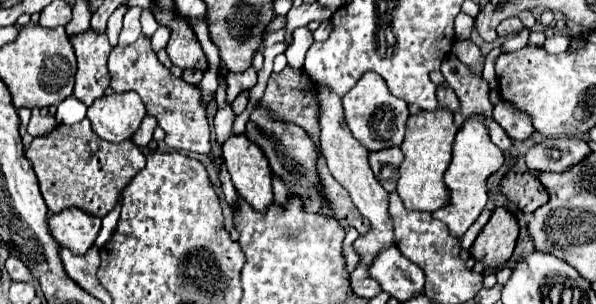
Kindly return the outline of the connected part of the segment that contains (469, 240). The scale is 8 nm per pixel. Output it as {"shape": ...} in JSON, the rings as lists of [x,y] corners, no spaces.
{"shape":[[[484,209],[480,216],[477,218],[475,223],[473,223],[466,233],[461,238],[461,246],[463,249],[470,252],[470,249],[477,238],[479,232],[482,230],[483,226],[488,222],[490,219],[491,212],[487,209]]]}

